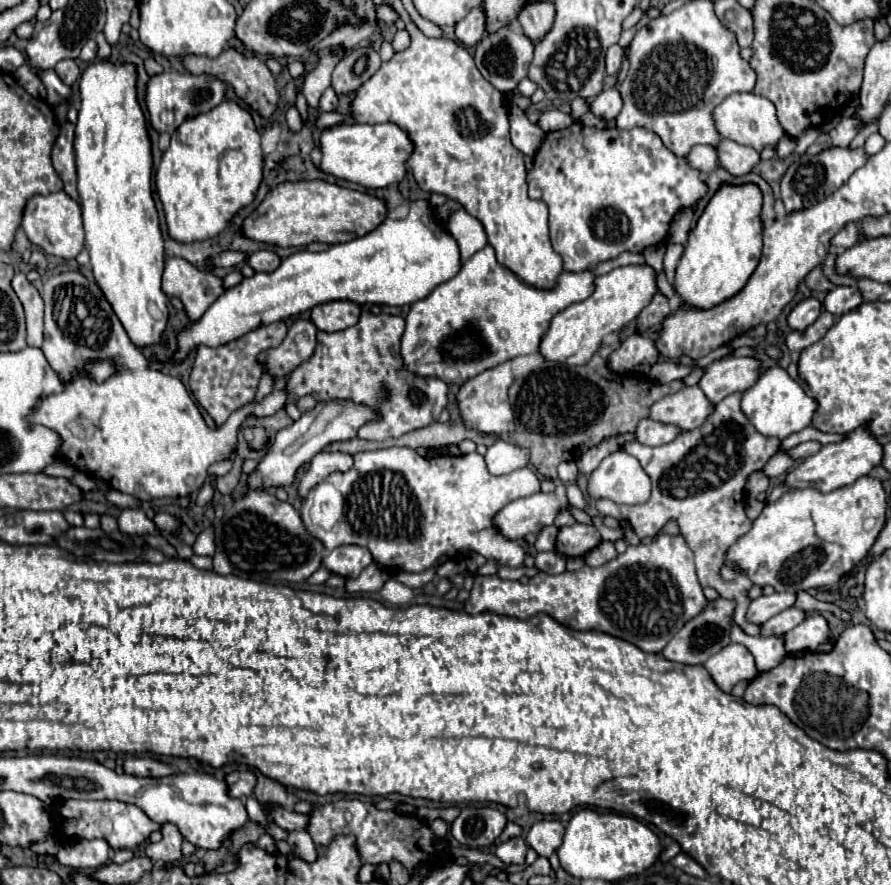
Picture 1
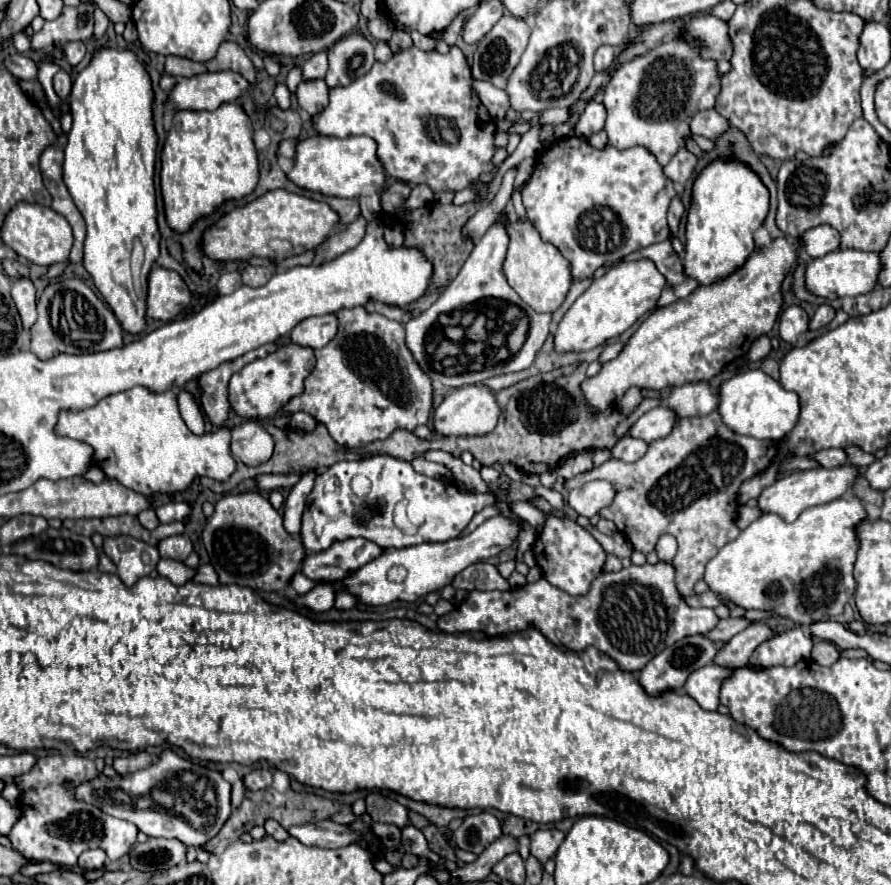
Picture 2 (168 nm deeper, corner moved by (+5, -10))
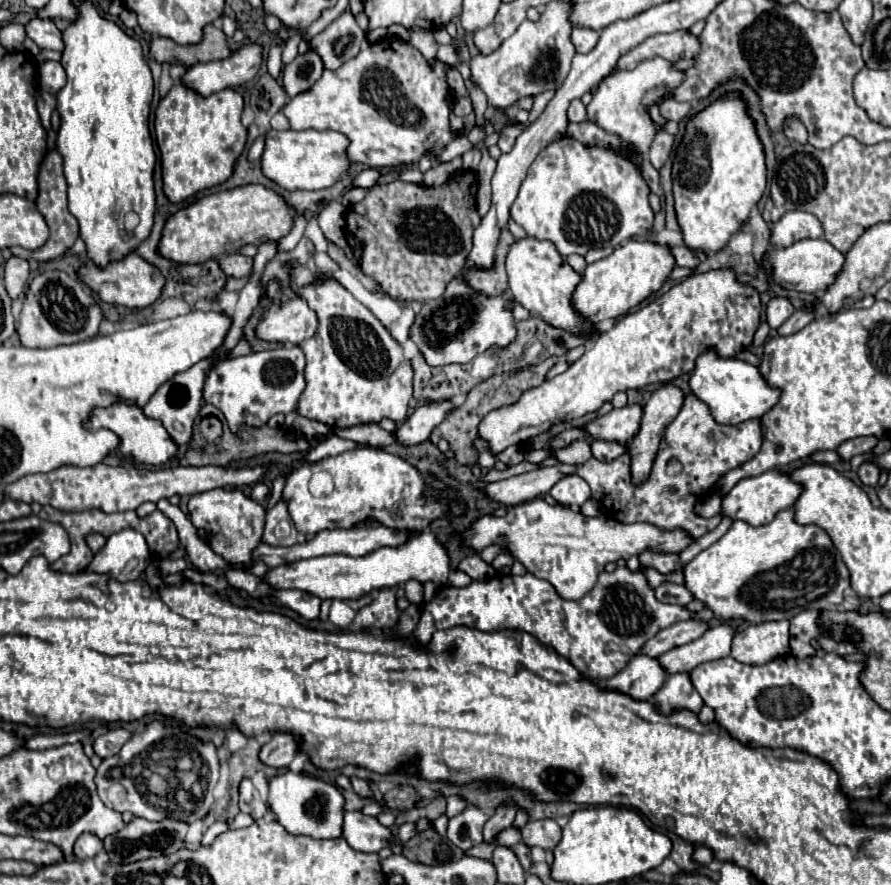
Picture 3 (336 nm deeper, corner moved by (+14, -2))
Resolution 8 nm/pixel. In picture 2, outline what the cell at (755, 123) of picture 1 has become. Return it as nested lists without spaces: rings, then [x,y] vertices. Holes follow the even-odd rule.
[[[717,110],[697,112],[695,118],[691,120],[691,132],[697,136],[711,138],[711,140],[717,140],[729,128],[731,128],[731,122],[725,116],[721,116]]]

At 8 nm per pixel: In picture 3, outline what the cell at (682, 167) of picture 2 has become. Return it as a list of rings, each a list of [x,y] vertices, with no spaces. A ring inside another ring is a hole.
[[[662,130],[656,132],[656,136],[654,136],[652,144],[650,144],[650,152],[648,152],[648,158],[650,158],[650,162],[652,162],[654,168],[662,168],[662,164],[670,156],[672,144],[674,144],[674,136],[672,134],[662,132]]]

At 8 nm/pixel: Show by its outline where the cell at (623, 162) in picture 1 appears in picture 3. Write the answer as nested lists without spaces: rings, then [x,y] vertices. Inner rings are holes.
[[[564,136],[536,156],[510,216],[528,236],[550,240],[562,256],[584,256],[592,248],[616,248],[632,236],[648,236],[654,222],[648,194],[650,188],[632,160],[610,148],[584,146]]]

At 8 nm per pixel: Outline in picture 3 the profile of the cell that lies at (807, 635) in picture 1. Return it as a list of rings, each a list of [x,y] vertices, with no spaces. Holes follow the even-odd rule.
[[[788,620],[746,626],[734,634],[730,656],[742,664],[754,666],[766,664],[778,656],[786,656],[790,652],[788,626]]]

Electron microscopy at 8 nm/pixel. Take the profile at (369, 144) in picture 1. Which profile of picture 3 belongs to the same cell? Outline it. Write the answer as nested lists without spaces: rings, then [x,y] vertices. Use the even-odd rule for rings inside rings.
[[[270,130],[264,136],[264,152],[260,156],[262,174],[284,190],[322,190],[340,180],[350,168],[346,156],[346,136],[330,130]]]

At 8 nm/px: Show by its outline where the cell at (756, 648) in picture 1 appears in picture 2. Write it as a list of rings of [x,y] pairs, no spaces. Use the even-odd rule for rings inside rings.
[[[659,560],[657,564],[631,564],[619,572],[603,572],[591,582],[591,590],[583,596],[571,596],[545,578],[507,592],[473,590],[453,612],[441,616],[437,626],[443,632],[465,630],[485,632],[487,636],[503,636],[535,626],[555,646],[565,646],[575,652],[595,646],[599,652],[611,656],[623,670],[641,672],[647,662],[665,648],[685,636],[707,634],[719,622],[713,608],[691,608],[685,602],[677,590],[675,576],[675,566]]]

